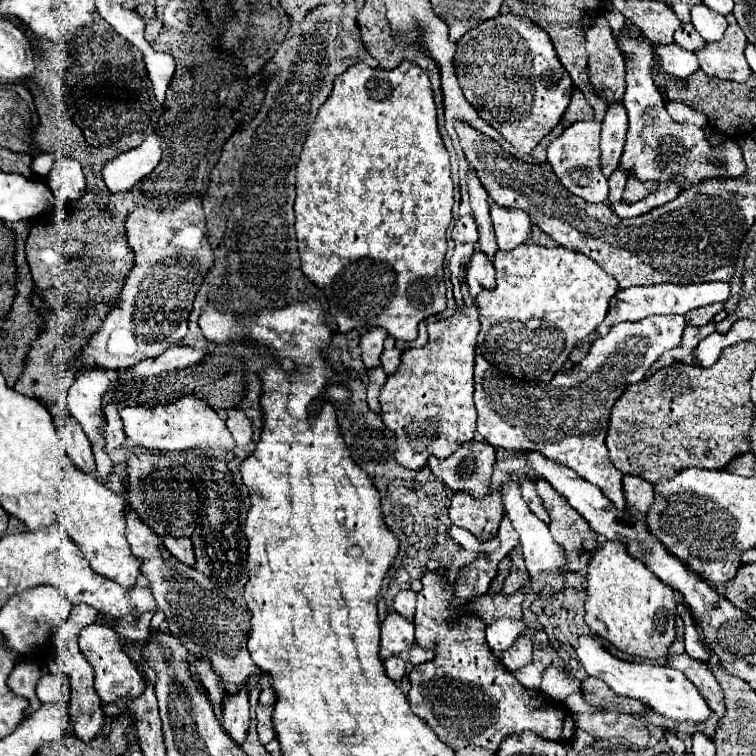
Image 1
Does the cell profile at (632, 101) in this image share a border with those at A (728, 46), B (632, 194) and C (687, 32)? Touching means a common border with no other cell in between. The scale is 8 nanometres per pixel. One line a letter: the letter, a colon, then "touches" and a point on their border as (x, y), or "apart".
A: touches (697, 59)
B: touches (642, 181)
C: touches (683, 48)

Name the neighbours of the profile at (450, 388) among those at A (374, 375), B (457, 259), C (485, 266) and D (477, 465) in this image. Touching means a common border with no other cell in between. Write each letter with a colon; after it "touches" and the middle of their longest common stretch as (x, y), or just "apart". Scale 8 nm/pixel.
A: touches (379, 394)
B: touches (461, 291)
C: touches (467, 285)
D: touches (448, 455)

